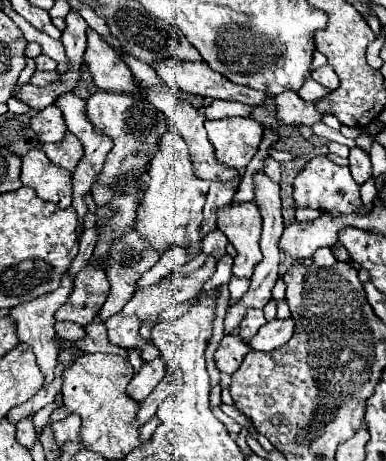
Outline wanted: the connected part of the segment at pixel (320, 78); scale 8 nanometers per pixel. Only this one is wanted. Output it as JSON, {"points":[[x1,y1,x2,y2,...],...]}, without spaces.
{"points":[[327,64,321,66,319,70,315,70,315,72,313,72,313,78,315,78,321,86,325,86,327,90,331,90,331,92,339,88,339,78,337,78,337,74,333,72,333,68,327,66]]}

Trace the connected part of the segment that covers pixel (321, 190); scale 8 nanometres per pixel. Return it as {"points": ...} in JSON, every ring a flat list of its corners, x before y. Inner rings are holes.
{"points":[[315,156,307,166,305,170,295,178,295,184,293,184,293,196,295,196,295,202,297,202,297,208,317,208,321,212,343,212,343,214,349,214,349,212,355,212,357,208,363,206,361,198,359,198,359,184,355,184,355,180,351,178,351,172,349,168,343,168,343,166,337,166,335,162,331,162,327,156]]}

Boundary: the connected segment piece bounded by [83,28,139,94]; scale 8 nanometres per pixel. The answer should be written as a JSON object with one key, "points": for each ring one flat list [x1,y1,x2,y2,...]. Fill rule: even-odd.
{"points":[[87,30,87,50,85,50,85,62,93,74,95,84,101,90,113,90,113,92,129,92,137,94,139,86,135,82,135,76,127,68,127,64,119,58,119,54,95,32]]}

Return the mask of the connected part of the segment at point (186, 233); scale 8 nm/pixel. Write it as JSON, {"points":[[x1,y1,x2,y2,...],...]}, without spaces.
{"points":[[169,124,167,132,161,136,159,150,149,164,149,190,143,196,137,214,137,230,145,240,161,254,167,244,193,248,199,244,199,224,203,220,205,194,209,190,207,180,195,176,189,148,183,136]]}

